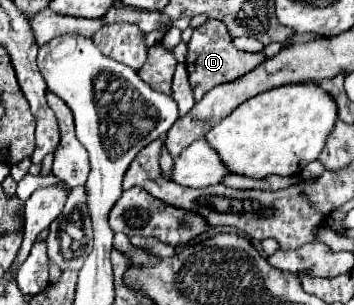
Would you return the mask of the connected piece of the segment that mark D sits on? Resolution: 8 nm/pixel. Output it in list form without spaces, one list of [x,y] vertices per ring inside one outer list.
[[[208,19],[202,27],[196,27],[192,33],[192,39],[188,43],[188,57],[186,57],[186,69],[190,75],[190,85],[194,91],[194,99],[200,101],[202,95],[206,91],[210,91],[216,85],[222,83],[230,83],[246,73],[250,73],[252,69],[256,69],[260,63],[266,61],[264,53],[246,53],[246,51],[238,51],[228,37],[226,25],[218,19]]]

